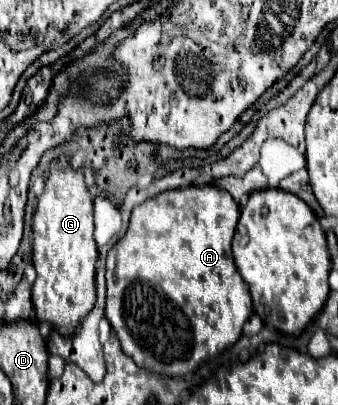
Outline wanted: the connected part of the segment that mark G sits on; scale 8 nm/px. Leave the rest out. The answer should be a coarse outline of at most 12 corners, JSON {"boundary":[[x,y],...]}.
{"boundary":[[52,162],[32,222],[36,320],[96,300],[92,194]]}

